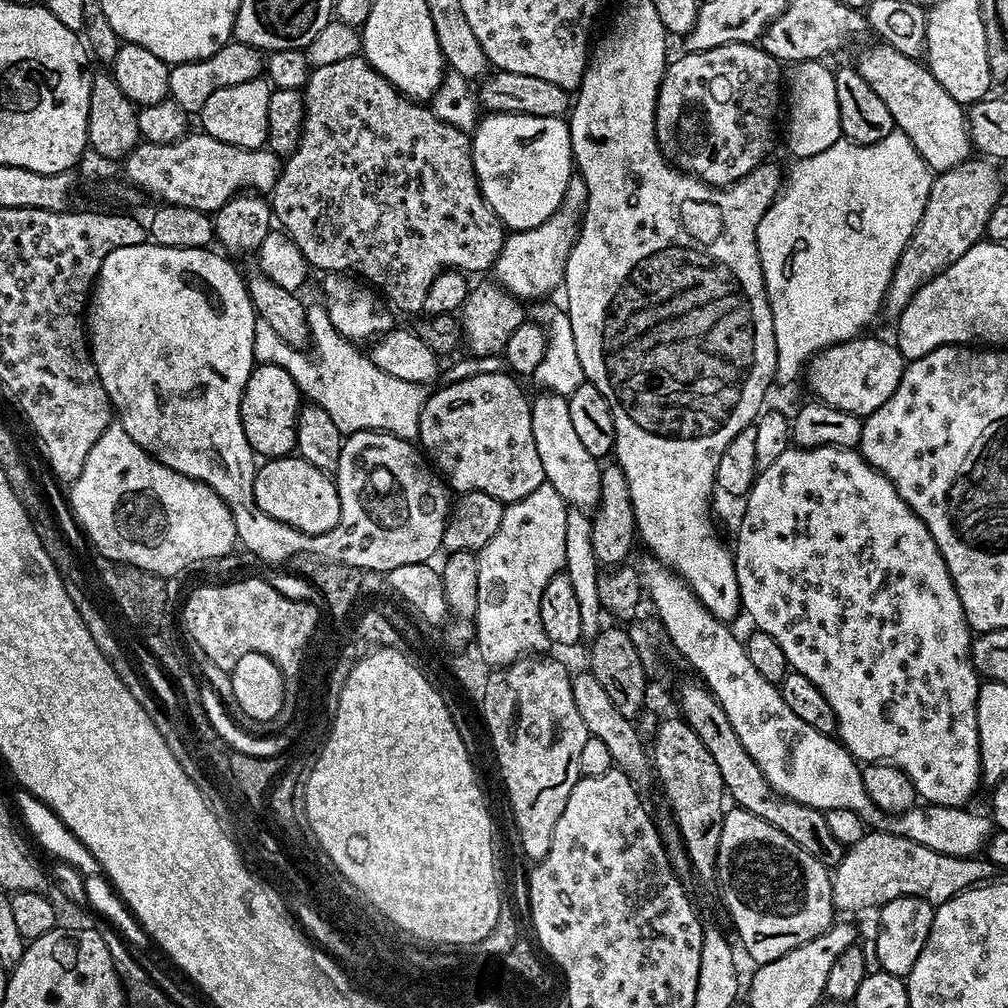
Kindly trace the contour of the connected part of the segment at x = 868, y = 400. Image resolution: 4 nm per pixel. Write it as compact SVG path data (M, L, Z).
M869 334L854 340L843 340L817 352L806 365L808 388L815 399L822 404L829 404L838 410L846 410L861 418L869 416L894 390L904 373L906 363L903 354L895 343L875 340Z

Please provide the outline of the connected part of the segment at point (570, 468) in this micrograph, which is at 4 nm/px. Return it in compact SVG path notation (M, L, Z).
M556 392L539 393L537 400L531 401L532 425L534 426L534 446L538 446L538 458L542 458L544 479L573 509L592 510L600 502L600 470L597 457L582 446L578 433L570 419L570 406L565 397Z

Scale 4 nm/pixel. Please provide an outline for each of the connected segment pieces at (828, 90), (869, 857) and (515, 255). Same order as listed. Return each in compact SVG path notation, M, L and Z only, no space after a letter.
M823 59L798 60L786 72L786 116L788 112L788 148L793 157L805 160L814 154L822 154L822 150L830 150L834 142L842 139L839 124L839 104L837 87L835 86L835 71L824 65Z
M868 830L858 842L847 845L844 857L834 865L834 871L831 873L832 906L833 909L841 908L844 912L860 912L863 908L876 910L899 896L917 896L935 906L944 904L967 888L974 888L978 884L991 881L994 876L992 871L994 865L987 858L938 854L938 850L930 850L930 846L922 846L895 832Z
M578 174L566 186L566 194L560 203L560 209L542 226L522 230L521 232L509 231L504 237L504 245L498 254L494 265L495 283L505 288L511 296L520 302L540 302L552 291L559 289L564 282L564 267L566 258L572 249L578 231L578 221L583 217L588 206L588 191L584 179Z

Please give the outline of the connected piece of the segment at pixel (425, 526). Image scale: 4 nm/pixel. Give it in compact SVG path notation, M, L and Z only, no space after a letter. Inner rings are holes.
M145 242L134 246L122 246L110 254L106 254L106 262L102 262L100 273L96 275L90 303L86 309L86 331L92 349L92 361L98 370L98 378L106 390L109 402L112 403L119 424L126 430L126 434L130 434L130 438L134 438L134 442L138 442L138 446L142 446L148 451L149 456L154 456L166 466L170 466L170 470L178 470L178 474L186 474L190 478L210 486L210 490L217 492L232 512L239 547L241 549L244 547L250 555L257 556L258 559L265 560L268 564L287 565L290 557L293 556L317 556L319 560L329 560L332 564L345 564L351 568L361 569L365 573L386 574L390 570L394 570L394 566L429 563L433 559L431 556L436 551L439 553L442 548L442 534L450 511L450 489L447 483L434 471L433 465L426 459L423 451L413 441L403 440L389 432L354 432L345 439L342 454L338 458L338 466L334 473L340 499L340 517L329 532L311 536L297 528L289 528L286 522L278 522L278 518L270 518L270 514L266 514L257 506L252 495L254 494L258 457L253 452L250 442L246 442L246 434L242 430L240 403L242 402L242 394L246 390L246 382L254 367L254 326L258 317L250 302L248 285L242 272L240 276L239 270L232 265L235 263L227 255L221 254L219 251L216 251L217 253L212 251L211 247L171 248Z

